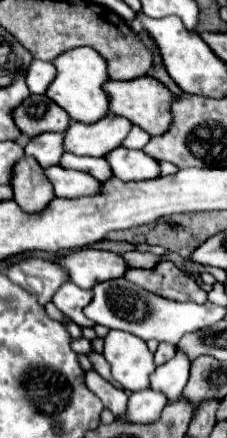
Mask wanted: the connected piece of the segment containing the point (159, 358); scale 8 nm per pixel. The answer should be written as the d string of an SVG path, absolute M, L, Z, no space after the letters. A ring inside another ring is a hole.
M162 342L160 346L158 346L158 350L156 350L156 354L154 354L154 362L160 366L160 364L164 364L164 362L168 362L172 356L176 354L176 348L172 348L170 344L166 344L166 342Z

